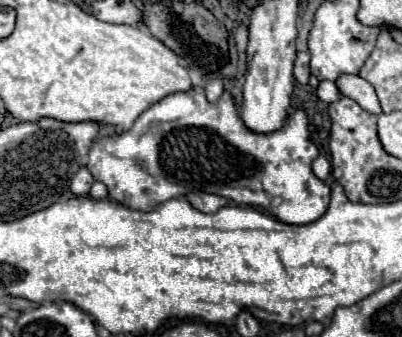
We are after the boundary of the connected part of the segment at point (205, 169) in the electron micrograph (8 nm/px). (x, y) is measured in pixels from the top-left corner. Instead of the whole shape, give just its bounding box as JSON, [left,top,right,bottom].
[88,87,330,225]

